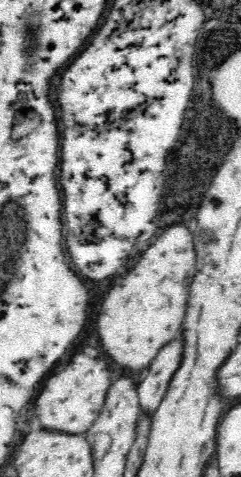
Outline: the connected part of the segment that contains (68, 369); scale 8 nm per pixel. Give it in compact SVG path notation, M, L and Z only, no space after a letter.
M78 353L72 361L56 375L52 375L42 393L36 399L36 415L44 429L62 431L64 434L87 433L88 428L98 419L105 402L108 388L112 385L110 367L105 359L88 357Z

